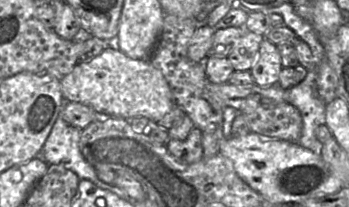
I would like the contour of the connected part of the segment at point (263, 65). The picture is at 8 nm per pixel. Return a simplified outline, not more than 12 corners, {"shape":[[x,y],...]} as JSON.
{"shape":[[263,38],[250,70],[255,85],[278,84],[276,44]]}

